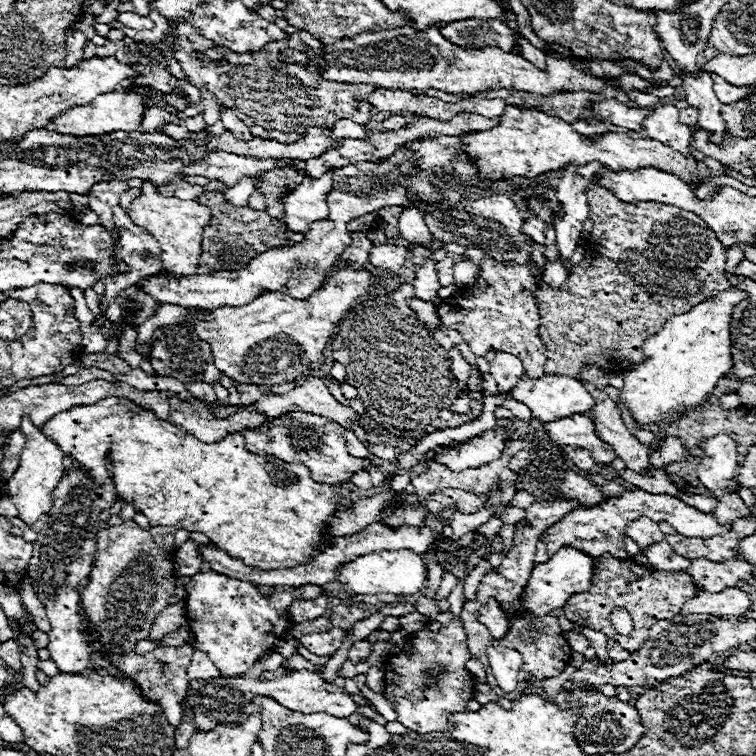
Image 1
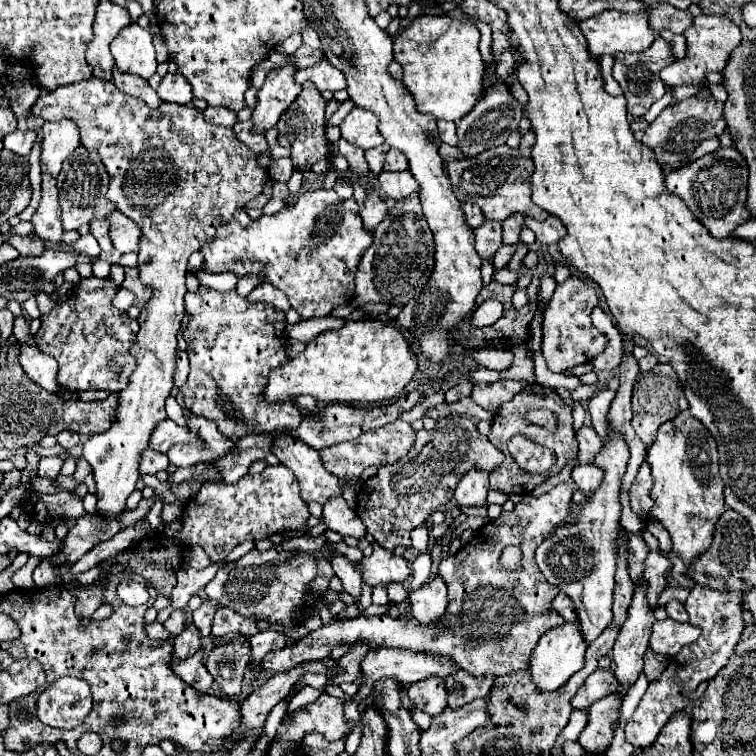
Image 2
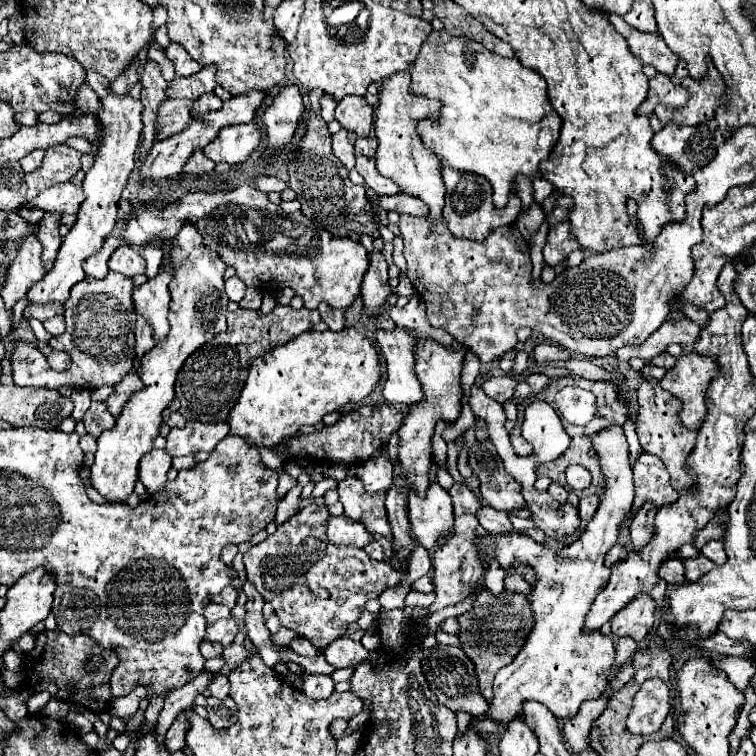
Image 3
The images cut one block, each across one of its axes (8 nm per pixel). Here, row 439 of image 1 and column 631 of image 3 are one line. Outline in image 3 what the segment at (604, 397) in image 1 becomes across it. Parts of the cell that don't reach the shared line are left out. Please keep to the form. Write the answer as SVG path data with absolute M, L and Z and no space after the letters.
M638 594L612 618L612 634L632 636L636 642L644 640L654 628L654 612L656 602L648 594Z

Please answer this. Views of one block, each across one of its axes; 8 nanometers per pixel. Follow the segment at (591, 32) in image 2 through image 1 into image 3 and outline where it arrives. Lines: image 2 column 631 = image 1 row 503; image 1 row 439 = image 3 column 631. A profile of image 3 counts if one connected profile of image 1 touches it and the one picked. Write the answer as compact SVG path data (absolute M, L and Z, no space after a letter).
M616 14L608 16L608 20L616 28L616 32L620 32L626 38L630 50L644 64L654 66L658 72L662 72L666 76L674 74L676 64L678 64L678 56L664 44L664 40L662 40L662 36L658 32L654 32L654 34L640 32L640 30L632 28L628 22L624 22L624 18L620 18Z

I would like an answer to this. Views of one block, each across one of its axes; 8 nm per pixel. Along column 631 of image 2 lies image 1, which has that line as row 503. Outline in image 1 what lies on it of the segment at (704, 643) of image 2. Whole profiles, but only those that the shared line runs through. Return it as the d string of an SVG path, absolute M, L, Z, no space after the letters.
M730 492L730 494L724 494L718 498L718 506L714 510L718 522L734 522L736 518L742 518L742 516L748 516L752 510L746 508L746 504L740 500L740 496L736 492Z

